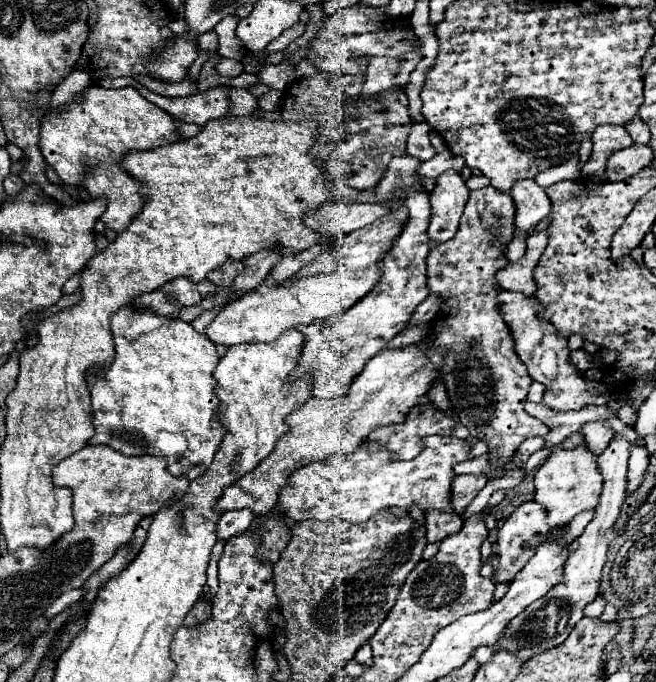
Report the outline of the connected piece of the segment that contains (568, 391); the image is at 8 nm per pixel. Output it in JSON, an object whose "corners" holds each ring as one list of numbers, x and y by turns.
{"corners":[[501,291,499,297,499,309,505,315,505,321,515,337,515,351,519,359,527,365,529,375,545,385,545,397,543,403,553,411,569,411,569,409,581,409,585,405,601,405,609,401,611,391,603,383,593,383,581,377,581,373,569,365,569,349,567,339,559,339,555,335,555,329,547,321,537,319,539,305,535,305,535,297,525,297,521,293,509,293]]}

